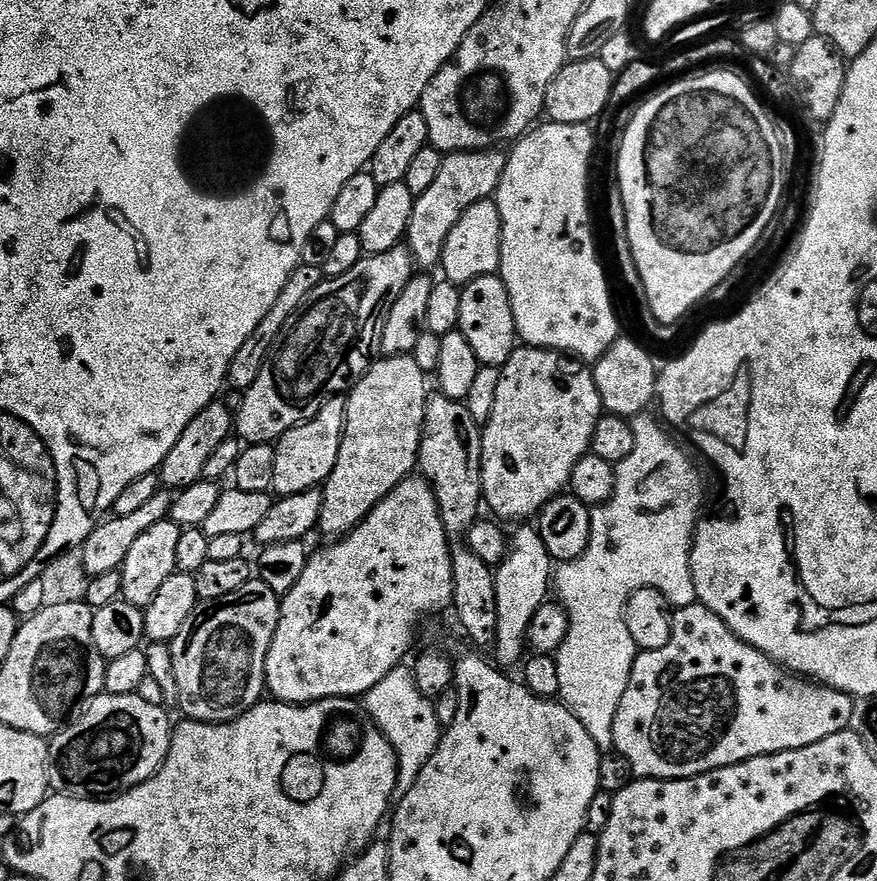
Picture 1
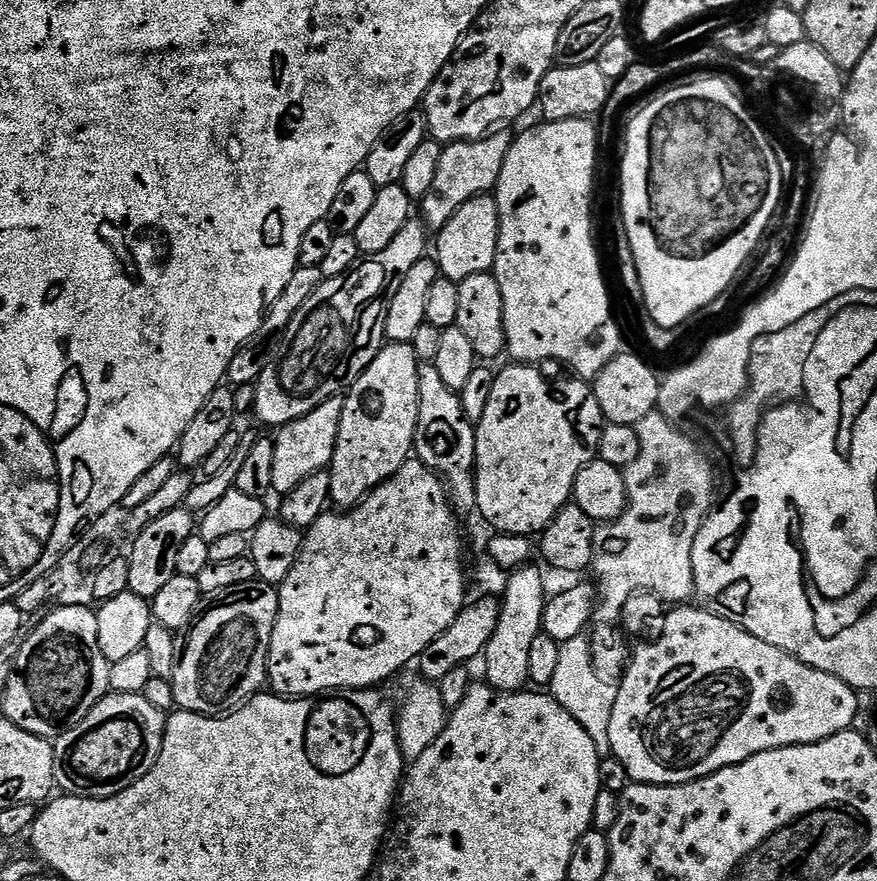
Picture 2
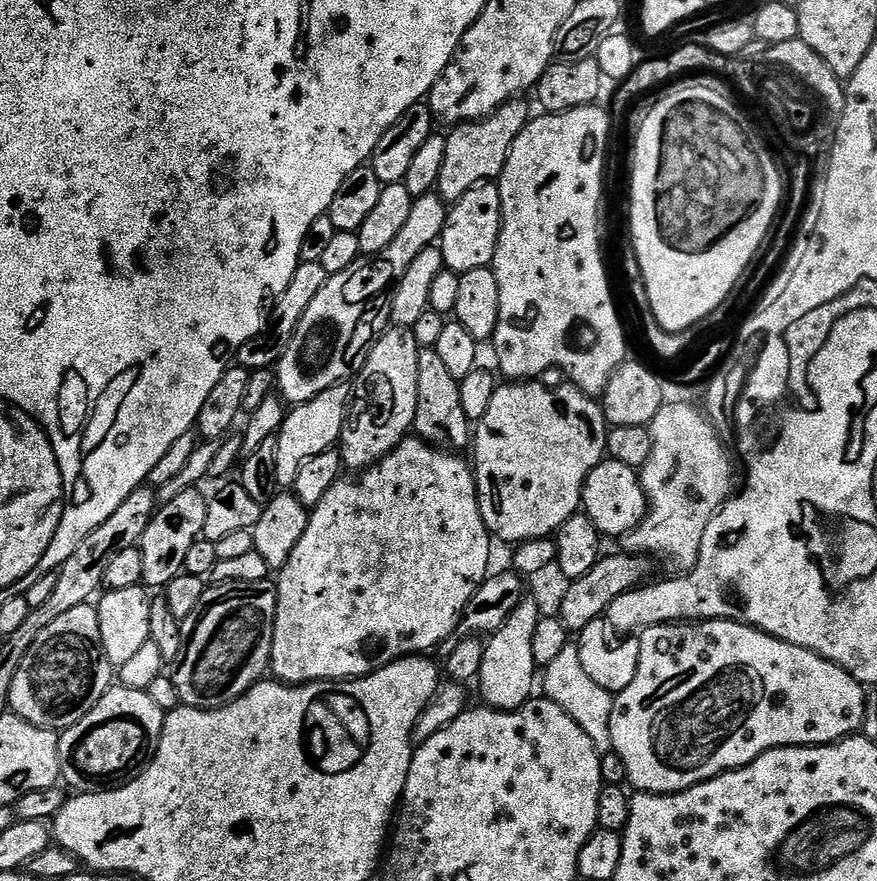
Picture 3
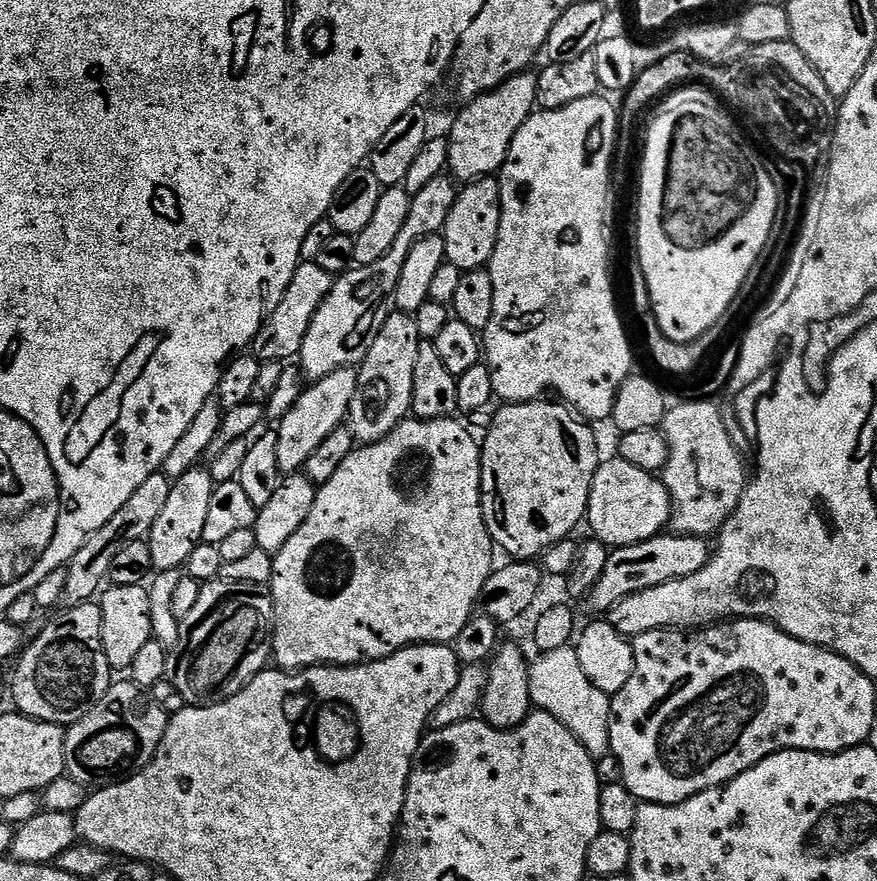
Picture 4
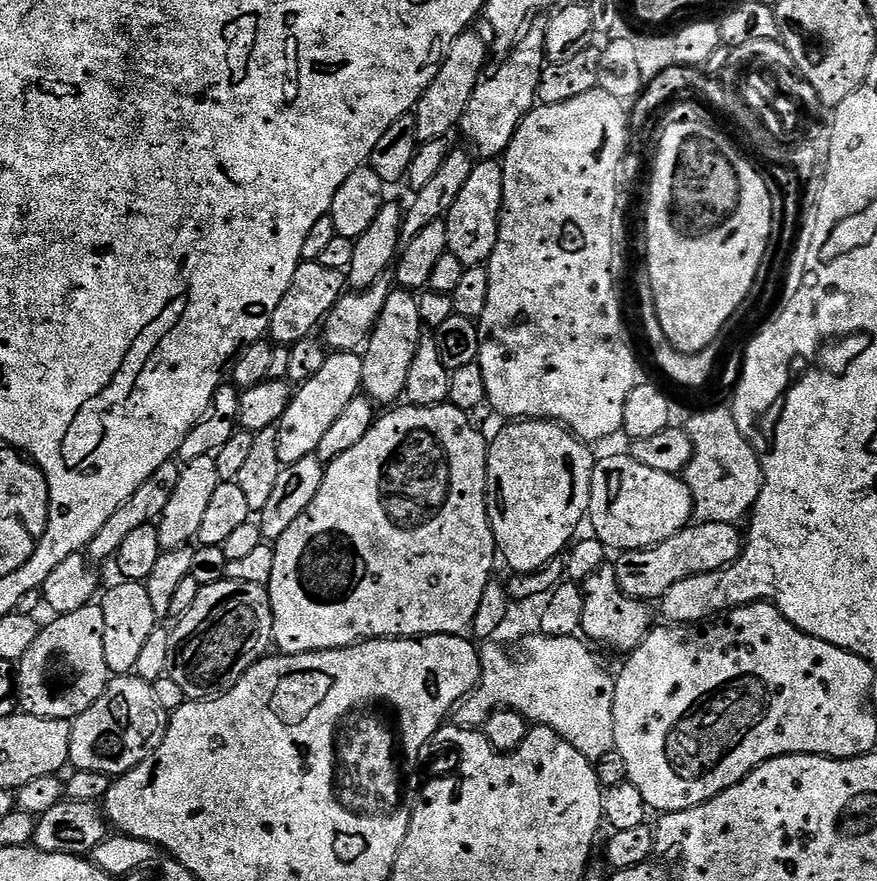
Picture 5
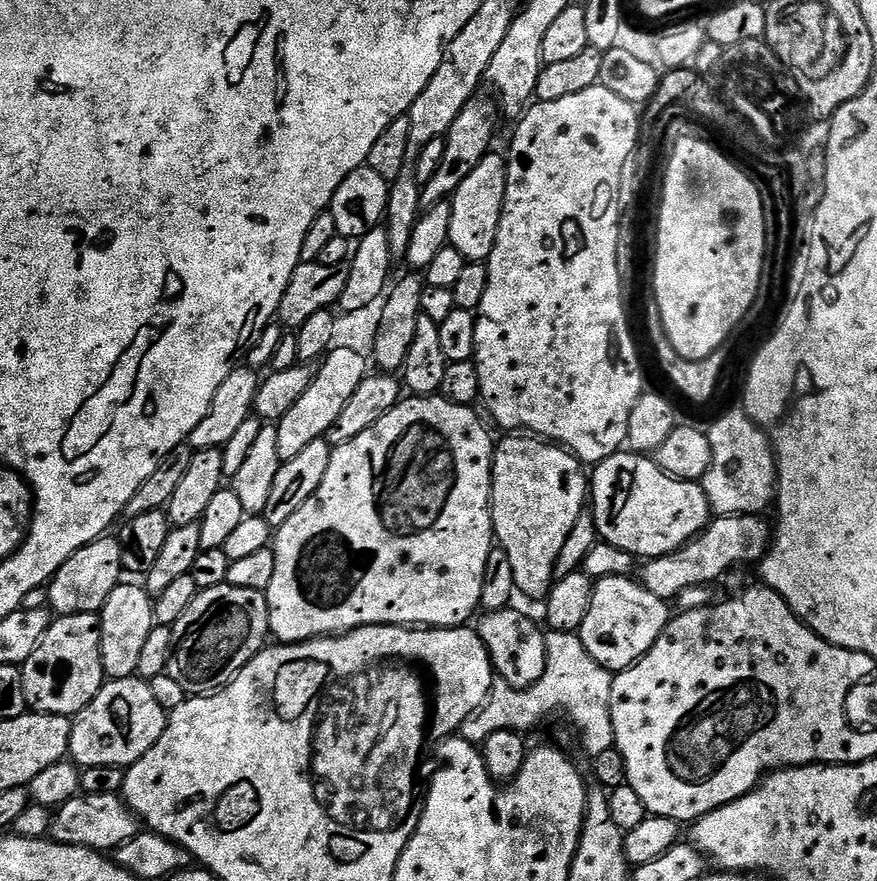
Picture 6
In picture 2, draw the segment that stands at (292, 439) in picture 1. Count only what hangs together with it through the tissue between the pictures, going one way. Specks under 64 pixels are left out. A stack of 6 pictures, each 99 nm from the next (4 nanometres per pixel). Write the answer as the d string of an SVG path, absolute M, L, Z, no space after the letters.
M332 396L322 406L314 406L310 414L289 424L281 424L274 436L274 482L272 492L287 494L294 486L306 482L310 474L325 471L334 458L334 446L338 442L338 426L342 422L344 396Z

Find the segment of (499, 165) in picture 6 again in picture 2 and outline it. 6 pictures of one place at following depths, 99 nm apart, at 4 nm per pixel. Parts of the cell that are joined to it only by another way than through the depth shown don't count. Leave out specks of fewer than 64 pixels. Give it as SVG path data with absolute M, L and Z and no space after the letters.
M485 194L470 198L446 226L439 229L434 240L434 259L440 266L440 275L447 280L457 282L470 278L470 274L492 272L496 266L496 251L498 250L498 234L500 233L500 215L495 195Z

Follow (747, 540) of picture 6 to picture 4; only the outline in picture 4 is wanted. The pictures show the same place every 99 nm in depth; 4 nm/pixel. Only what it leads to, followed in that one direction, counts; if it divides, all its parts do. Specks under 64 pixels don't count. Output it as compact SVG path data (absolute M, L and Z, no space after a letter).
M661 534L625 548L611 549L606 566L598 582L588 593L586 603L594 611L600 612L596 614L608 614L625 596L645 592L666 582L690 578L690 574L698 574L698 570L708 565L708 560L714 551L713 545L708 543L709 541L702 536Z

